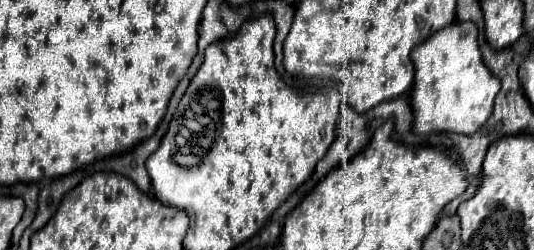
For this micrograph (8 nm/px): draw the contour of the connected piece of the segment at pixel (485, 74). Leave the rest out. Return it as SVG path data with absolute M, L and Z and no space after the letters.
M453 23L439 33L433 33L433 37L421 41L421 45L413 49L413 63L413 133L425 135L431 131L451 131L471 135L491 117L493 99L501 85L481 59L475 23Z

